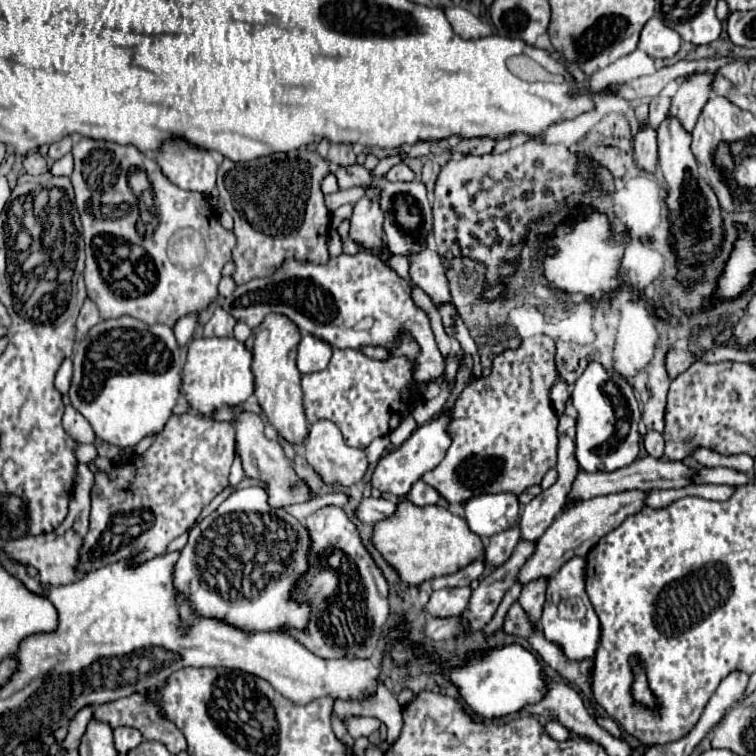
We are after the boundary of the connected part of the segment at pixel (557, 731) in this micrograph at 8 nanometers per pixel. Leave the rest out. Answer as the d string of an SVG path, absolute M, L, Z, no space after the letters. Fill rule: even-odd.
M548 720L548 724L544 728L554 740L566 740L570 736L570 730L566 726L562 726L558 720Z

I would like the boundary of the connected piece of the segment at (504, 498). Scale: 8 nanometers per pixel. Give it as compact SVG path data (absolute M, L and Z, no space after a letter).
M480 494L462 504L470 530L478 536L494 536L516 524L520 502L516 494Z

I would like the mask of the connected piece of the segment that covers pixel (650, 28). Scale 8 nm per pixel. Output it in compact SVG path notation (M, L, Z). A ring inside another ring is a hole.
M650 18L640 34L638 48L652 58L674 58L680 50L680 34L668 28L660 18Z

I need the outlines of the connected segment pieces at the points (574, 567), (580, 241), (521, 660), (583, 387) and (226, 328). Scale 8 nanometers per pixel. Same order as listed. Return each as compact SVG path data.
M574 556L548 580L544 614L540 618L540 628L546 640L558 644L564 656L570 660L584 660L594 656L600 640L600 622L584 590L584 560L586 558Z
M578 208L584 212L584 218L576 224L574 232L570 232L570 226L558 226L550 246L558 250L556 256L544 258L544 276L554 286L568 294L584 294L590 298L596 290L600 290L606 296L612 296L620 282L620 258L624 248L620 244L614 244L614 232L610 230L610 222L604 214L598 214L590 208Z
M518 644L486 652L486 656L478 656L466 668L456 668L450 674L466 704L484 718L500 718L518 712L526 704L538 702L546 690L540 664L528 650Z
M590 362L574 382L572 404L578 410L576 460L584 472L614 472L638 458L640 410L634 390L624 378L612 376L600 362Z
M218 304L210 322L204 326L204 336L230 336L234 324L236 324L236 318L224 308L220 308Z

